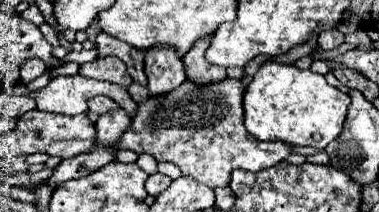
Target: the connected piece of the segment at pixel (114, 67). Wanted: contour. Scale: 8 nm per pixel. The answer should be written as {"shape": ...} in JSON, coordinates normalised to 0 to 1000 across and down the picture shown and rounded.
{"shape":[[[272,269],[240,297],[219,297],[208,325],[208,354],[266,373],[266,382],[293,382],[330,420],[340,420],[340,401],[351,392],[346,354],[330,325],[330,297],[314,269]]]}

